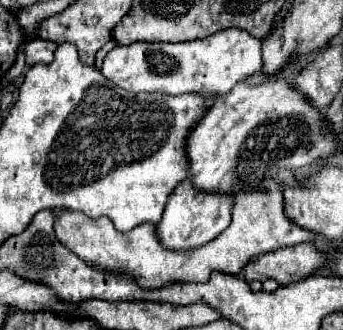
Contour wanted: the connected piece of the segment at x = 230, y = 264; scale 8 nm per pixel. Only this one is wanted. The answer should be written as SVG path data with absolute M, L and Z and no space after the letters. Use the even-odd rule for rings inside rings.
M282 171L274 179L266 179L262 187L254 187L254 191L246 191L246 195L238 195L232 223L228 225L214 243L206 243L198 251L166 251L162 243L158 243L158 235L154 235L154 223L142 223L128 233L116 231L114 223L108 217L86 217L80 211L62 211L54 217L54 233L72 253L76 253L82 261L98 267L100 271L114 271L116 275L130 275L140 287L158 289L166 283L202 283L210 279L212 271L224 271L238 275L246 263L260 253L274 251L278 247L296 245L302 241L312 241L314 233L294 225L284 215L284 197L282 187L292 185L292 171Z

